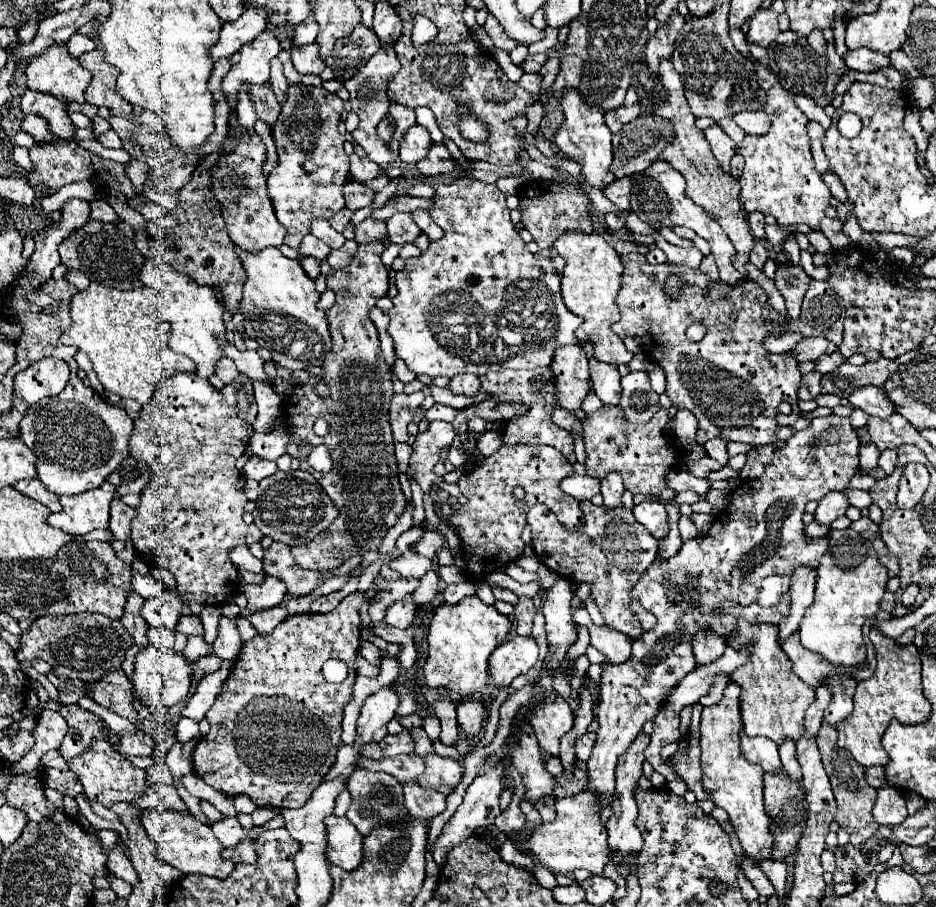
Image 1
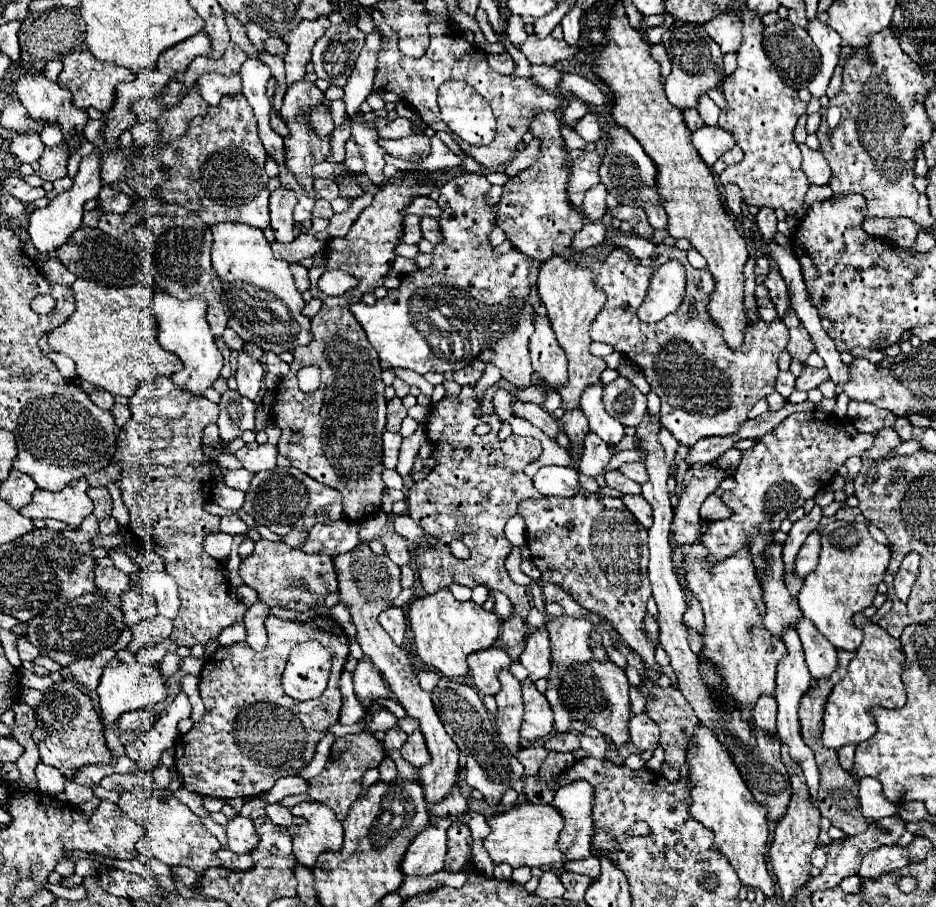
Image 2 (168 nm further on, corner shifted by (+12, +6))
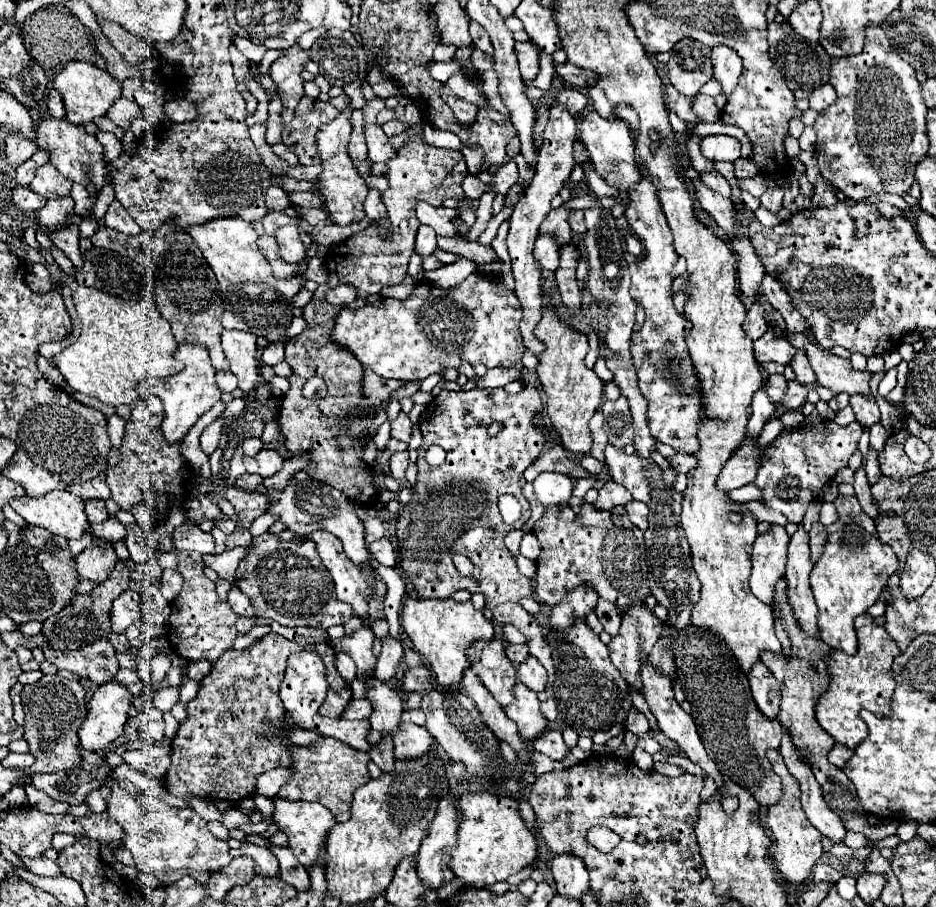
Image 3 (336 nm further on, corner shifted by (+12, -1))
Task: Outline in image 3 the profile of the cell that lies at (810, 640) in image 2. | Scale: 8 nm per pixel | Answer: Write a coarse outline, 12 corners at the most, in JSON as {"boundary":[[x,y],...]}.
{"boundary":[[808,533],[788,547],[788,601],[800,629],[820,637],[818,609],[808,583]]}

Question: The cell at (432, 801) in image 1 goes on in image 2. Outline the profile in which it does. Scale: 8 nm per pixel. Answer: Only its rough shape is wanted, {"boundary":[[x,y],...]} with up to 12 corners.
{"boundary":[[390,756],[378,766],[384,782],[394,782],[398,770]]}

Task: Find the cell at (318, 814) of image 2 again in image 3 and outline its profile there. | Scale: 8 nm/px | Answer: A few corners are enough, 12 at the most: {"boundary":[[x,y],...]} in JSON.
{"boundary":[[274,797],[272,813],[296,859],[310,867],[336,825],[320,803]]}

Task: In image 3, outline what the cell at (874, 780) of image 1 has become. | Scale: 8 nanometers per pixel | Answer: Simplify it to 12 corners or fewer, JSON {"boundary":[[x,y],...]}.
{"boundary":[[834,745],[828,761],[842,769],[852,755],[852,749]]}

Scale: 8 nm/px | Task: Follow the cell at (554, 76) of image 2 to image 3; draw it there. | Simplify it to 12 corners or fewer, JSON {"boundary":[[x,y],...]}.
{"boundary":[[516,43],[520,75],[532,81],[538,75],[538,45]]}

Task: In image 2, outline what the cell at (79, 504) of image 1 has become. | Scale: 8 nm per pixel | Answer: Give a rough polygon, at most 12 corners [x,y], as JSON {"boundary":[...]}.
{"boundary":[[86,478],[60,492],[36,490],[20,514],[80,530],[92,512]]}

